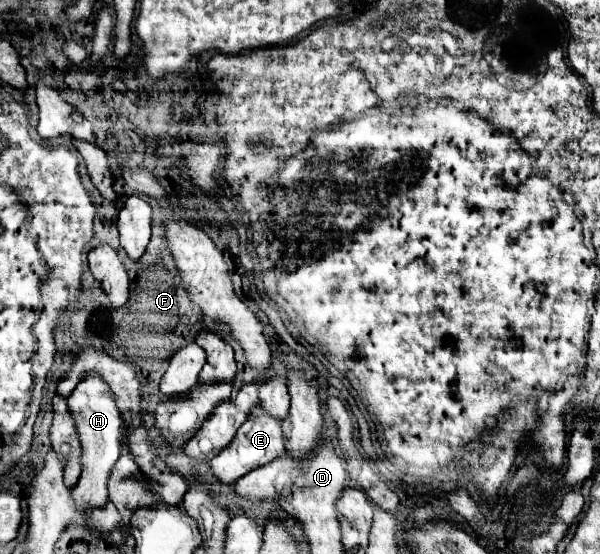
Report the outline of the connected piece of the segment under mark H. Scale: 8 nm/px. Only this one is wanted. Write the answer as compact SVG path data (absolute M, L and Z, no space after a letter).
M88 371L82 377L82 381L68 397L68 403L72 405L72 415L76 417L76 427L82 443L82 475L72 489L72 497L76 497L76 505L80 505L80 513L84 513L84 509L104 507L108 501L108 477L114 463L120 457L122 417L116 407L116 397L110 385L96 371Z

